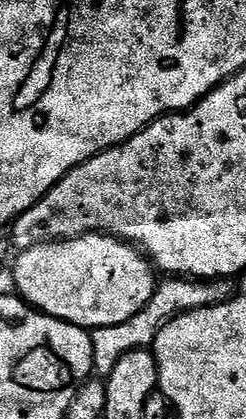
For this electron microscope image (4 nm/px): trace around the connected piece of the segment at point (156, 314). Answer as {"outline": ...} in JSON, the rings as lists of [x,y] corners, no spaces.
{"outline":[[[166,279],[155,289],[152,299],[128,323],[120,323],[116,327],[100,327],[90,333],[91,343],[94,344],[94,370],[99,378],[105,379],[112,375],[112,367],[118,360],[133,349],[150,349],[156,335],[168,322],[174,320],[180,313],[190,313],[194,309],[204,309],[209,305],[219,305],[227,300],[227,282],[204,281],[201,279]]]}

